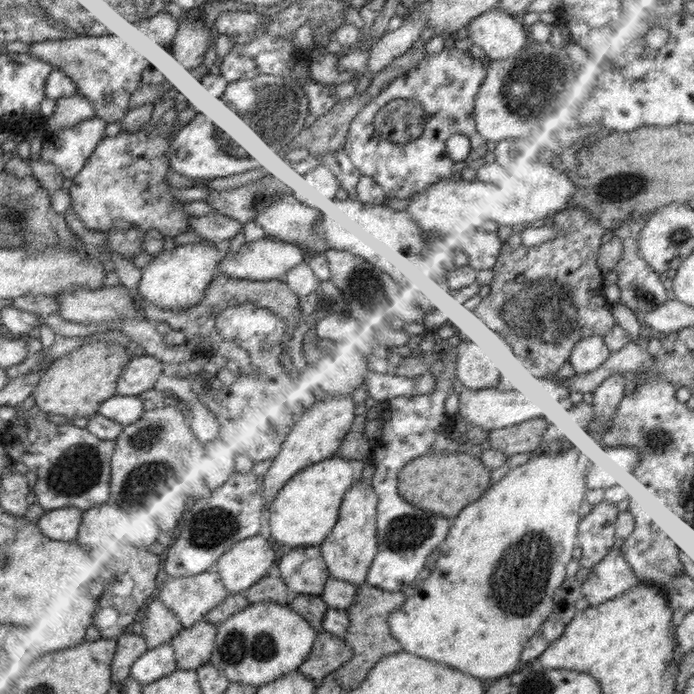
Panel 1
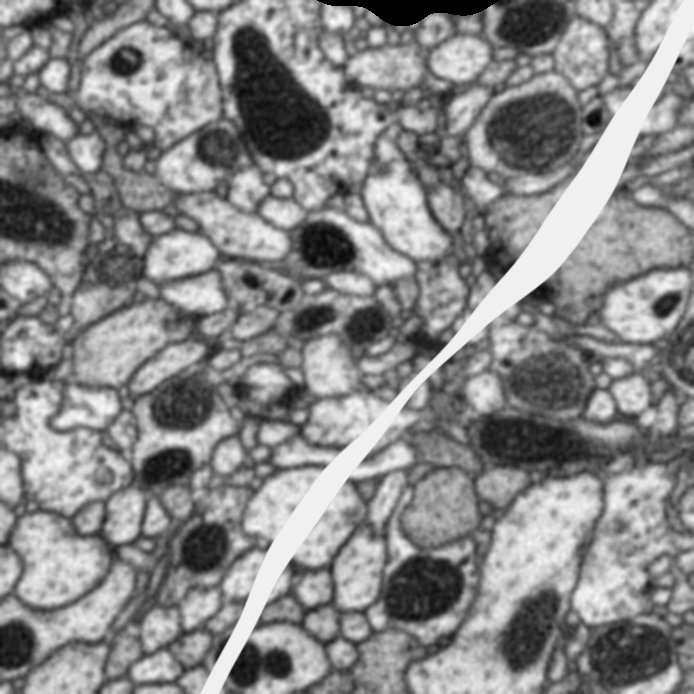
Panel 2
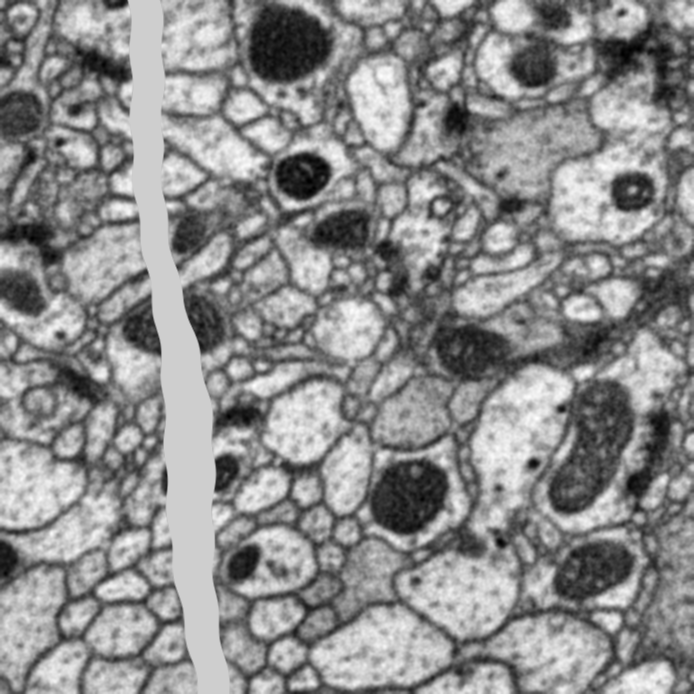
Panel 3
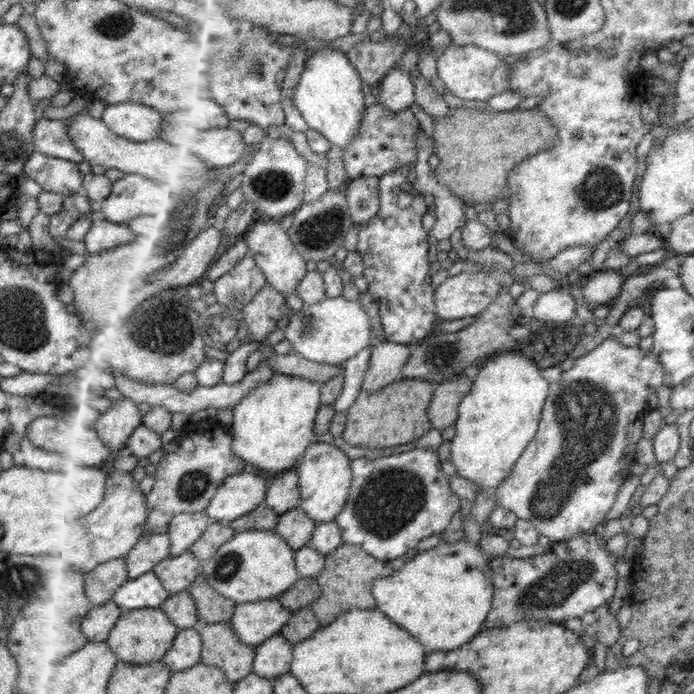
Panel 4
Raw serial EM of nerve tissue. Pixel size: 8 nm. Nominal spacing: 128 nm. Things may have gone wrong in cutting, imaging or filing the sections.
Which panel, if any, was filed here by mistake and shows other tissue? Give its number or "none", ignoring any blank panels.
none

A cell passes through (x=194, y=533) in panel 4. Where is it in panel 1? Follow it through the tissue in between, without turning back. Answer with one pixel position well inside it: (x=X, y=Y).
(x=192, y=597)

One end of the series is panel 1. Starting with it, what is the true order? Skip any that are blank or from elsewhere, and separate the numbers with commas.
1, 2, 3, 4

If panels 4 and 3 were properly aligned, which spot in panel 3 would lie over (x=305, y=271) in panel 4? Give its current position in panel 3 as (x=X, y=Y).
(x=326, y=262)

